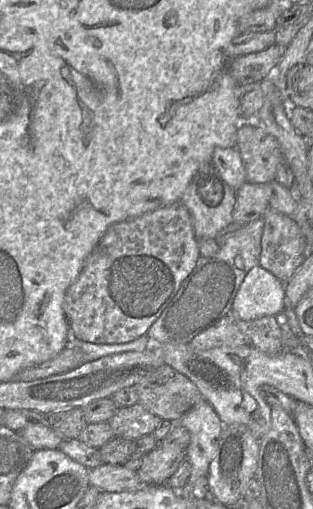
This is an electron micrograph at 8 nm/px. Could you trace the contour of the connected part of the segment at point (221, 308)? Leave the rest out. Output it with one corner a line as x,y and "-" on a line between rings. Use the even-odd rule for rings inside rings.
254,220
228,238
214,256
199,256
192,272
145,335
123,344
93,344
73,337
69,343
83,352
85,362
116,353
141,352
147,348
149,340
152,345
190,343
195,336
213,326
231,310
245,276
259,265
263,230
264,220

